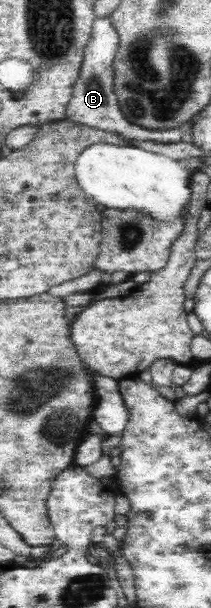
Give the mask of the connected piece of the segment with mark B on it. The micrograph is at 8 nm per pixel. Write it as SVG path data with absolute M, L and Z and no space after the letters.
M109 17L96 18L92 35L85 49L85 58L81 72L72 88L72 98L66 109L66 117L91 127L116 133L129 141L151 141L151 143L177 143L181 141L183 128L173 128L159 131L138 126L130 122L121 111L117 94L114 92L113 59L117 51L118 37Z

